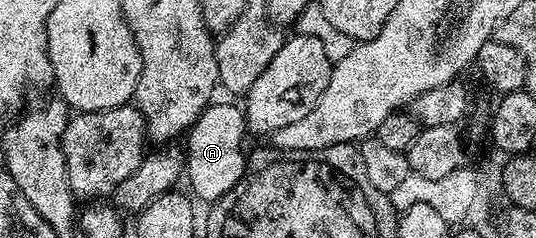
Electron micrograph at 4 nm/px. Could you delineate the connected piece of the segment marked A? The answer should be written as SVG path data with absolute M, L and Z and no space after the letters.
M226 101L230 103L218 102L211 102L209 107L202 110L198 115L198 120L190 127L184 139L184 150L186 153L186 166L184 171L188 179L190 175L191 189L189 188L189 190L199 200L201 200L200 198L207 199L207 201L219 199L226 191L231 191L236 185L236 181L240 181L248 170L248 155L247 152L242 152L242 138L245 137L246 131L248 132L248 124L243 108L239 104L237 107L234 104L237 102L234 101Z

